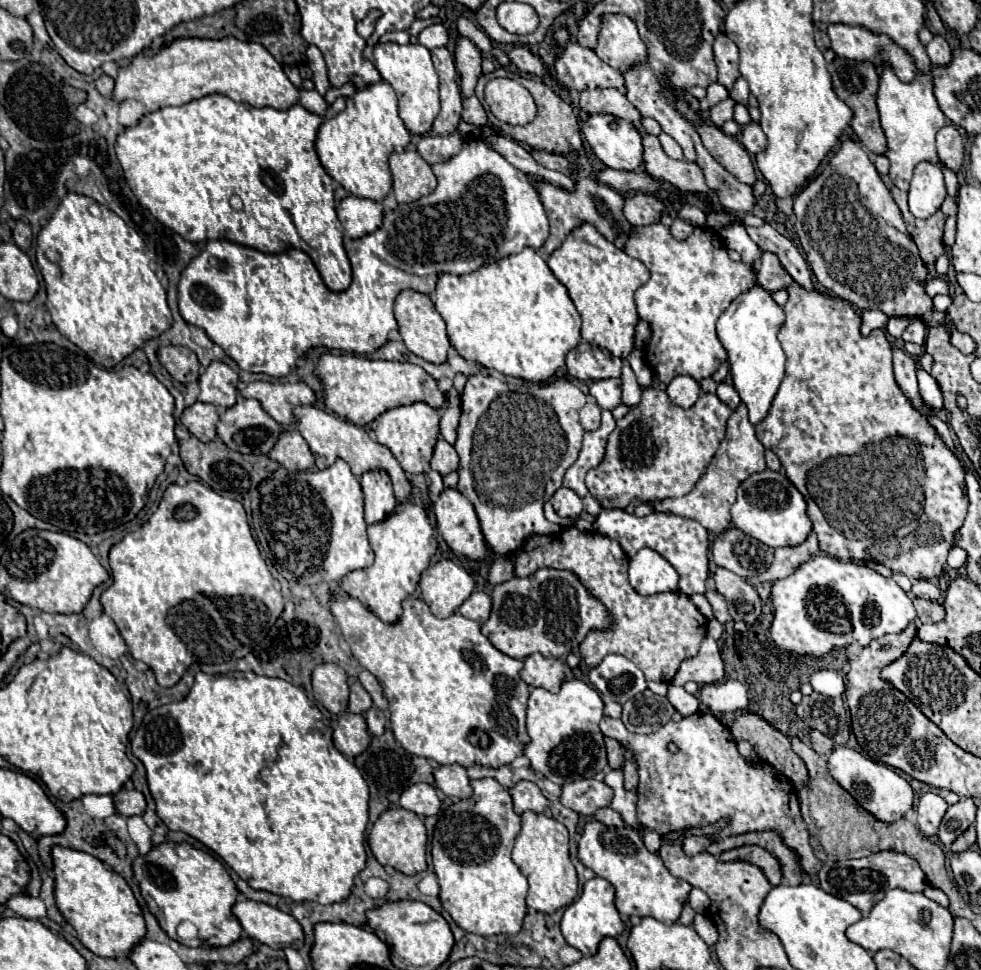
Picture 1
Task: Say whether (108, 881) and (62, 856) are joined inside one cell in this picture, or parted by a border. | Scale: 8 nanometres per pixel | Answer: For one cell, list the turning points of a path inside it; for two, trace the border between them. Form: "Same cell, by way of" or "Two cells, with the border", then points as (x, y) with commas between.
Same cell, by way of (94, 873), (87, 864)

